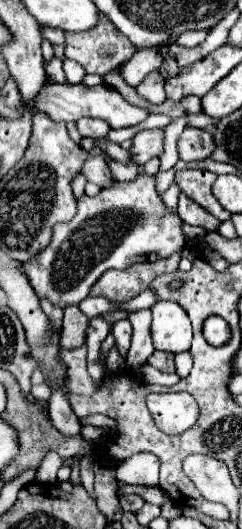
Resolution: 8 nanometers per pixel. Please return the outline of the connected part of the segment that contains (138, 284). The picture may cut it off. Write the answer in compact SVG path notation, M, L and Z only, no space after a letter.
M181 256L159 258L155 262L137 262L125 270L107 270L91 288L89 296L103 296L111 302L129 302L139 296L149 284L161 276L175 272Z

